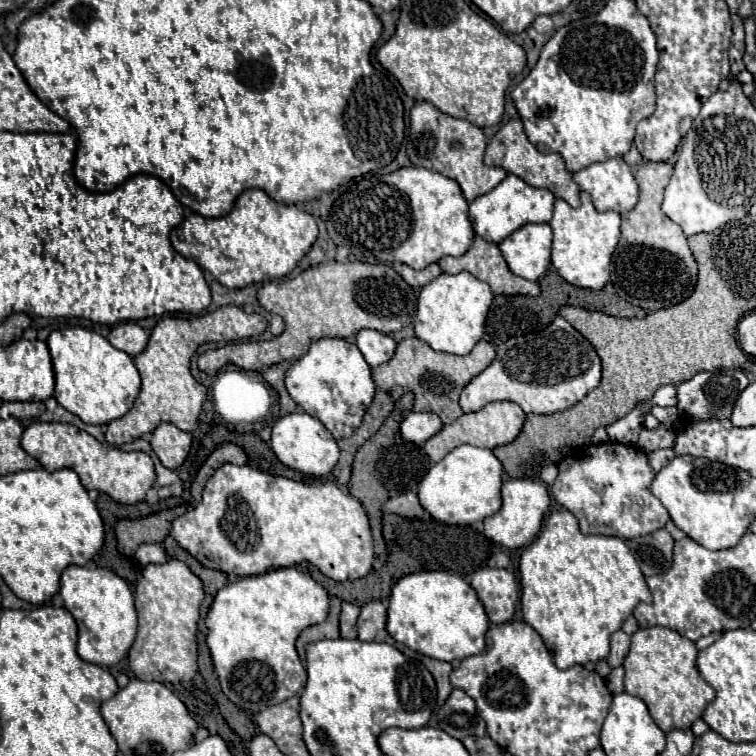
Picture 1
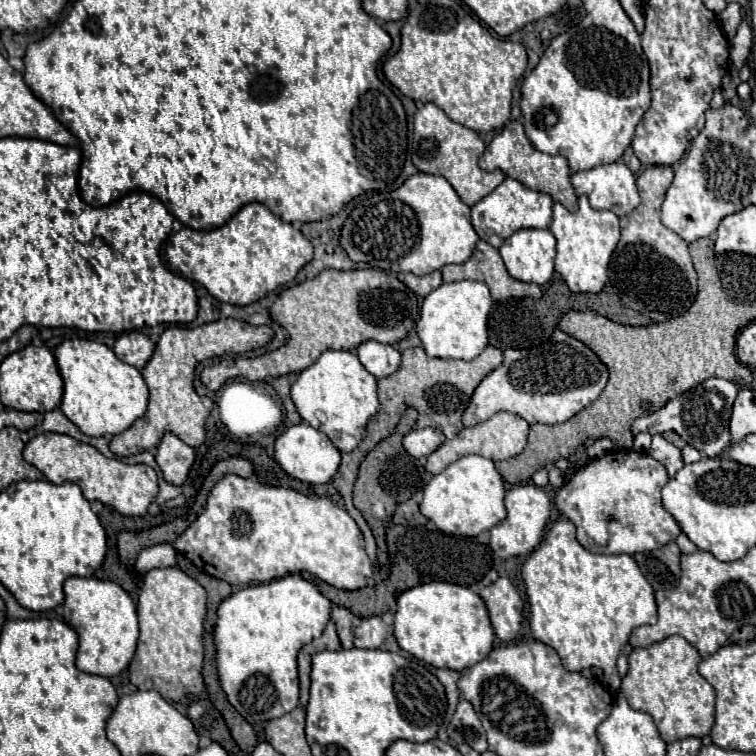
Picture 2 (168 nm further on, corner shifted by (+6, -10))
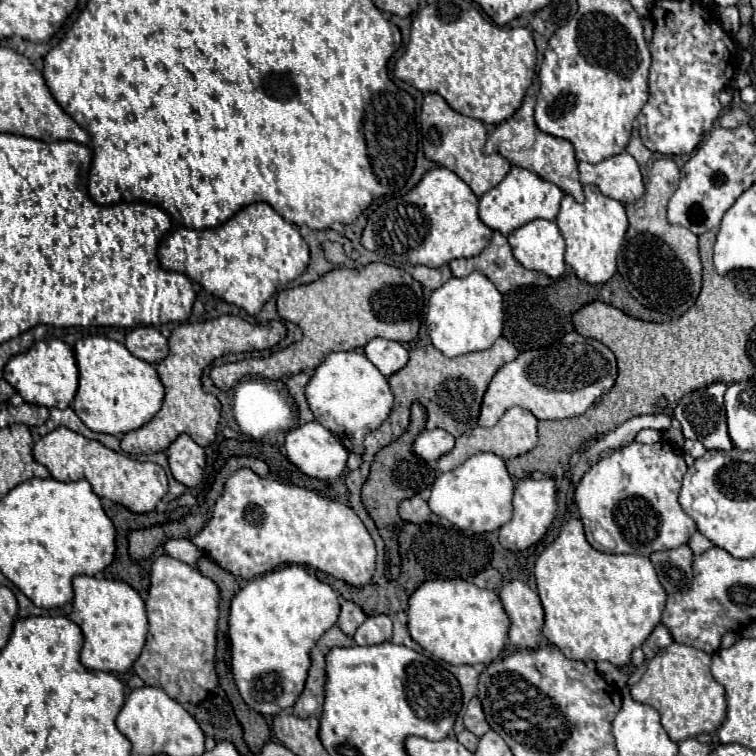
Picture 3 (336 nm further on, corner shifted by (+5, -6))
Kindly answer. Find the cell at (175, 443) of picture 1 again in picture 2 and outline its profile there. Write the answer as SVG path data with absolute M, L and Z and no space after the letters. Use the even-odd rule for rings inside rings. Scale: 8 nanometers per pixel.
M170 432L164 434L164 438L158 446L156 462L158 462L166 482L180 486L188 478L188 472L190 472L194 460L196 460L196 452L192 446L184 444L178 436L174 436Z

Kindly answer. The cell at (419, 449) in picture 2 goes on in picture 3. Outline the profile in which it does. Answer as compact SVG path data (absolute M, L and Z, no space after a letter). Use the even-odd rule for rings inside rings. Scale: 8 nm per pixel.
M423 430L415 442L413 442L413 450L415 454L419 454L423 460L427 462L435 462L437 458L441 458L443 454L447 454L447 450L451 450L455 444L455 438L451 434L447 434L445 430Z

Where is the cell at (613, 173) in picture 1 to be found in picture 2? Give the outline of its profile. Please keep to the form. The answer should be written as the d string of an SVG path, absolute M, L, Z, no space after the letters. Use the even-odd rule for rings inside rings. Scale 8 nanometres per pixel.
M622 160L574 172L572 186L578 196L586 194L590 198L592 208L614 210L620 218L630 214L640 204L636 176Z

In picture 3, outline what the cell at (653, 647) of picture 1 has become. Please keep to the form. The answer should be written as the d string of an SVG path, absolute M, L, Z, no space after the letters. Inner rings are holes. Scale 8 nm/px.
M673 642L647 660L645 674L631 686L633 700L653 706L661 716L661 726L673 742L715 732L725 720L725 688L709 672L711 656L693 646Z

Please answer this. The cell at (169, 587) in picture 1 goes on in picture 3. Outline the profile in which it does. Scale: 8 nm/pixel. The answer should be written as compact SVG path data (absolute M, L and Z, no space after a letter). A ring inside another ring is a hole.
M163 554L151 566L151 586L147 594L149 634L133 670L147 686L163 688L173 700L197 704L217 686L215 632L219 590L215 582L205 578L197 568Z

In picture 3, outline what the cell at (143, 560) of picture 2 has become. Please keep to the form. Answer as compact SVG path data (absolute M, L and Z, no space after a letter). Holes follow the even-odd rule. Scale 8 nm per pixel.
M167 540L163 544L165 548L165 554L169 554L171 558L177 558L189 566L195 566L197 558L201 556L201 550L191 542L191 540Z

